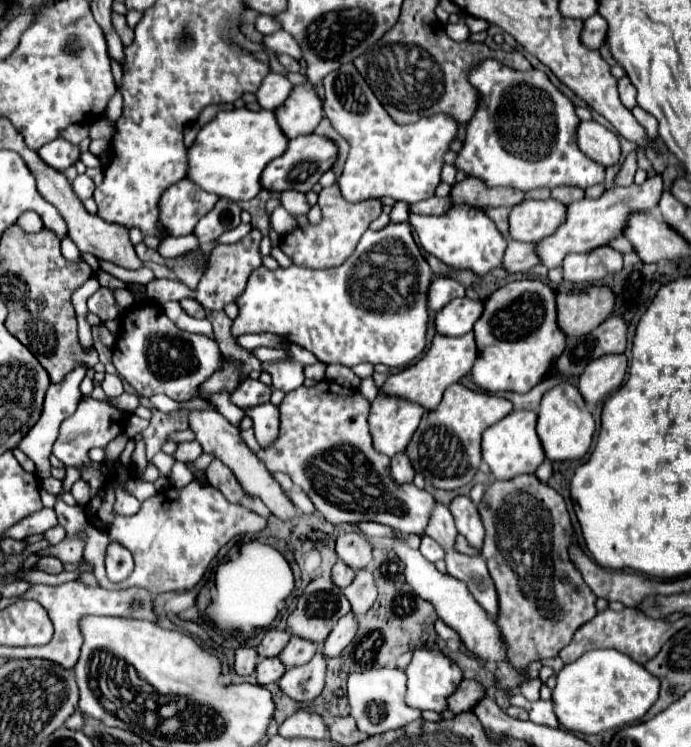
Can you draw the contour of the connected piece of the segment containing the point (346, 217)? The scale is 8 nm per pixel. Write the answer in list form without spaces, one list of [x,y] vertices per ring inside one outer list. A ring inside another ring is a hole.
[[[338,186],[322,188],[322,192],[318,194],[318,206],[322,210],[322,220],[318,224],[298,226],[296,230],[292,230],[280,240],[280,250],[292,260],[292,264],[314,268],[314,270],[334,268],[346,262],[346,258],[354,252],[356,244],[360,242],[362,234],[368,230],[370,222],[382,214],[380,200],[364,200],[364,202],[352,204],[342,198]]]

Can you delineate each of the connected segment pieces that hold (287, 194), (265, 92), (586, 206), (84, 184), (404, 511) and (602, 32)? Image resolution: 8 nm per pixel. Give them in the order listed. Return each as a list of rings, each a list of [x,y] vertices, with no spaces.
[[[284,190],[284,192],[280,194],[280,202],[282,202],[282,206],[284,206],[290,214],[304,214],[304,216],[306,216],[308,210],[310,210],[304,194],[302,194],[302,192],[296,192],[296,190]]]
[[[270,72],[264,80],[262,80],[262,86],[258,88],[256,92],[256,98],[258,98],[258,104],[266,110],[276,110],[290,94],[290,80],[284,78],[282,74],[276,74],[276,72]]]
[[[656,174],[656,176],[646,178],[646,182],[642,186],[638,186],[638,184],[632,184],[628,188],[614,186],[608,192],[604,192],[598,200],[582,198],[580,202],[568,204],[562,226],[558,226],[558,230],[554,230],[554,234],[540,240],[534,248],[536,256],[540,258],[540,264],[544,264],[546,268],[562,266],[562,260],[568,252],[590,252],[598,246],[604,246],[612,236],[622,236],[622,228],[626,226],[630,212],[654,208],[658,204],[660,196],[662,196],[662,176]]]
[[[82,174],[82,176],[78,176],[78,178],[74,180],[72,188],[74,188],[74,192],[76,192],[76,196],[78,196],[80,200],[86,200],[86,198],[92,198],[96,186],[94,186],[94,182],[92,182],[86,174]]]
[[[322,380],[312,388],[300,386],[284,396],[278,404],[280,410],[280,434],[274,444],[256,452],[256,456],[272,472],[284,472],[300,486],[316,510],[334,526],[378,522],[392,526],[402,534],[424,534],[430,512],[434,508],[434,496],[426,490],[418,490],[414,484],[398,484],[390,474],[390,458],[374,450],[372,434],[368,430],[370,402],[356,388],[344,388],[336,382]]]
[[[594,14],[586,20],[584,32],[582,32],[582,42],[588,48],[600,48],[606,44],[606,32],[608,32],[608,24],[600,14]]]

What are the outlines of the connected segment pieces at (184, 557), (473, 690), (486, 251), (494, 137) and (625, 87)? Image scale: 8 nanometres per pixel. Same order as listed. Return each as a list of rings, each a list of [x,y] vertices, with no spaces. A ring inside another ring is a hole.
[[[196,480],[180,490],[174,486],[160,490],[160,494],[142,502],[138,514],[116,516],[108,532],[86,526],[84,512],[78,506],[66,506],[60,496],[54,510],[58,514],[58,522],[66,528],[68,536],[84,532],[84,562],[90,562],[94,566],[94,574],[102,588],[122,590],[130,586],[142,586],[154,594],[194,588],[202,580],[212,558],[228,540],[232,540],[236,534],[254,534],[266,528],[266,520],[262,516],[228,502],[220,490],[216,490],[214,486],[200,486]],[[108,542],[118,542],[126,546],[134,556],[134,572],[122,582],[108,580],[104,563]]]
[[[462,680],[458,684],[458,690],[454,690],[454,694],[450,696],[450,702],[448,702],[448,710],[454,712],[454,714],[460,714],[460,712],[466,712],[470,708],[474,708],[474,704],[484,698],[484,690],[478,682],[474,680]]]
[[[454,206],[444,216],[418,216],[412,214],[412,228],[418,234],[418,240],[426,252],[442,260],[444,264],[456,270],[472,270],[474,274],[488,274],[492,268],[502,266],[502,256],[506,250],[506,240],[498,232],[496,224],[482,212],[474,208],[456,210]]]
[[[490,58],[468,70],[468,82],[478,90],[478,108],[466,126],[466,138],[454,162],[456,170],[480,178],[486,186],[508,186],[522,192],[556,186],[576,186],[586,190],[588,186],[604,182],[604,168],[586,158],[578,148],[576,130],[580,119],[574,112],[574,104],[548,80],[544,72],[536,68],[516,72]]]
[[[624,76],[624,78],[618,80],[618,92],[620,92],[622,104],[624,104],[628,110],[632,110],[632,108],[636,106],[636,88],[634,88],[634,84],[630,82],[628,76]]]

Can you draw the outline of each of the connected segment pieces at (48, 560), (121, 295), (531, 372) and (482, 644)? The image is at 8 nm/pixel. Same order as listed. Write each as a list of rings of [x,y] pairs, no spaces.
[[[44,556],[44,558],[40,558],[38,568],[44,570],[44,572],[48,572],[48,574],[60,574],[60,572],[64,570],[62,562],[60,562],[58,558],[54,558],[54,556]]]
[[[114,289],[114,297],[116,298],[116,302],[123,309],[128,309],[135,304],[134,297],[131,297],[131,292],[127,289]]]
[[[514,280],[498,288],[484,304],[482,318],[474,324],[478,358],[472,368],[474,384],[484,392],[518,392],[524,394],[532,390],[550,372],[554,362],[566,348],[566,336],[556,320],[556,292],[542,280]]]
[[[396,540],[396,542],[394,542],[394,550],[396,550],[398,558],[406,564],[404,574],[406,574],[408,584],[412,586],[412,590],[414,590],[420,598],[424,598],[424,600],[428,600],[428,602],[434,604],[438,616],[440,616],[450,628],[454,628],[454,630],[460,634],[464,646],[466,646],[470,652],[474,652],[474,654],[476,654],[478,658],[482,658],[486,664],[496,664],[496,662],[500,662],[500,660],[506,660],[506,646],[504,646],[502,636],[498,634],[496,622],[478,606],[478,602],[474,602],[474,598],[472,598],[470,592],[466,590],[466,584],[464,584],[464,582],[452,578],[450,574],[440,574],[440,572],[436,570],[436,566],[434,566],[432,562],[428,562],[428,560],[420,554],[420,550],[408,548],[404,540]]]

